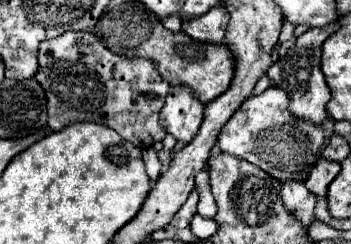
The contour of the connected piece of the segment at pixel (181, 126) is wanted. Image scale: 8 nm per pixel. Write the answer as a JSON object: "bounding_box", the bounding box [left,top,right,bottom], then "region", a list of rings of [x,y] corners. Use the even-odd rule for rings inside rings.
{"bounding_box":[160,86,204,144],"region":[[[172,86],[166,96],[166,104],[160,112],[160,124],[176,140],[188,144],[196,136],[202,124],[202,116],[204,104],[194,96],[192,88]]]}

